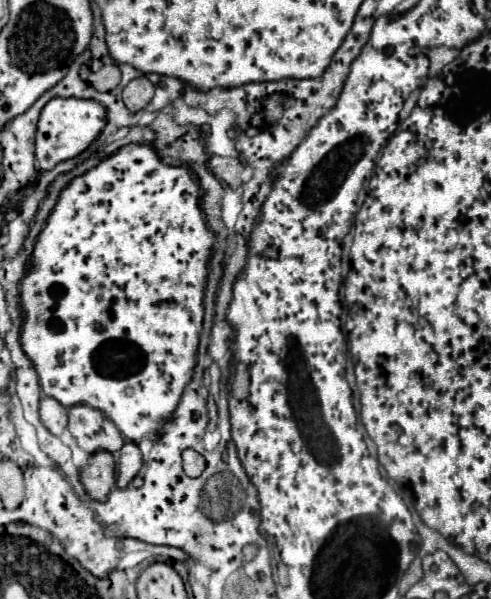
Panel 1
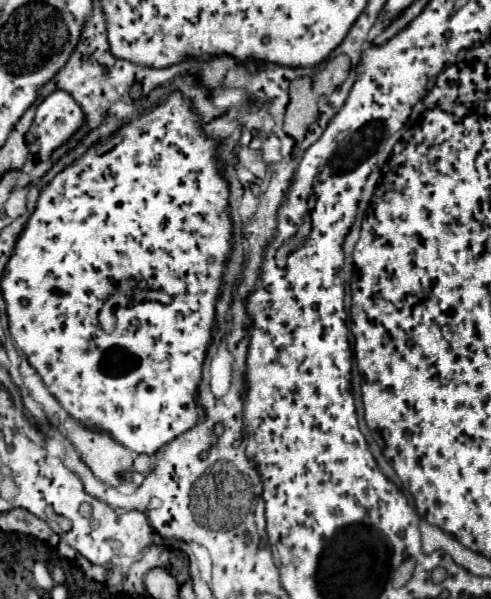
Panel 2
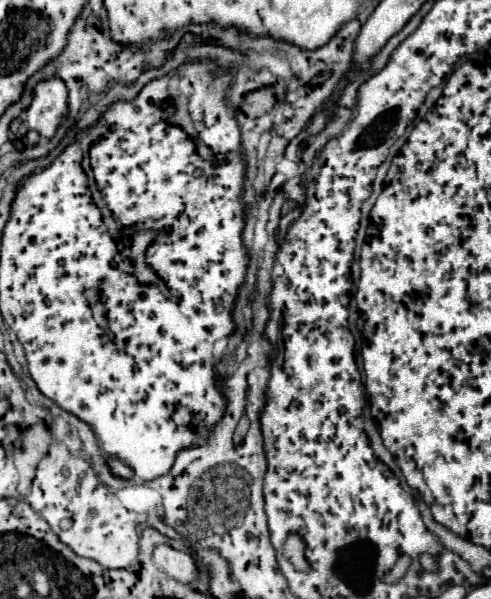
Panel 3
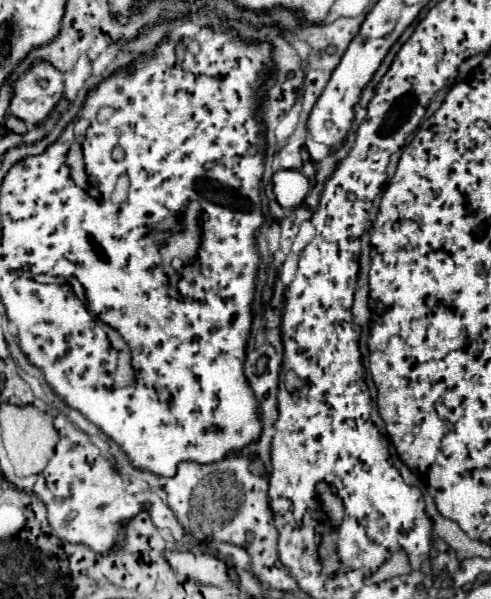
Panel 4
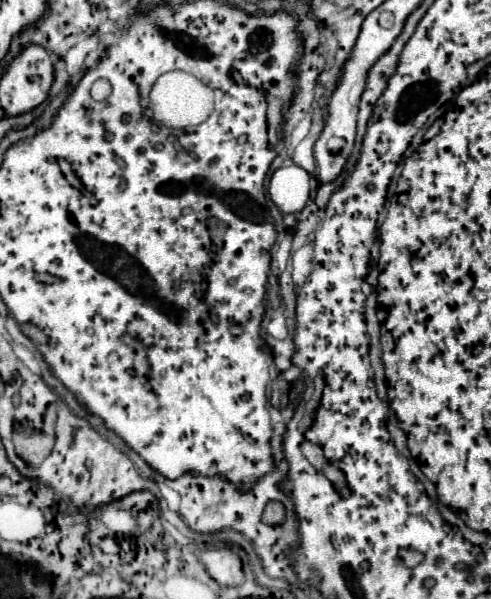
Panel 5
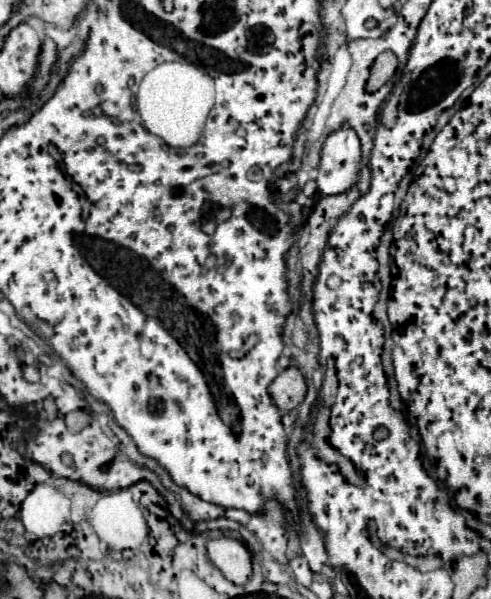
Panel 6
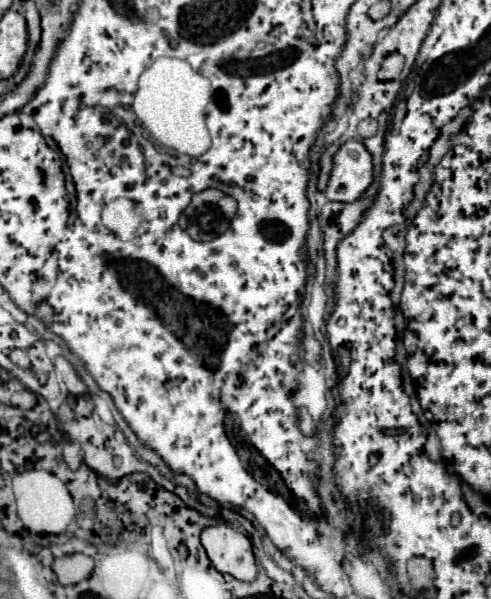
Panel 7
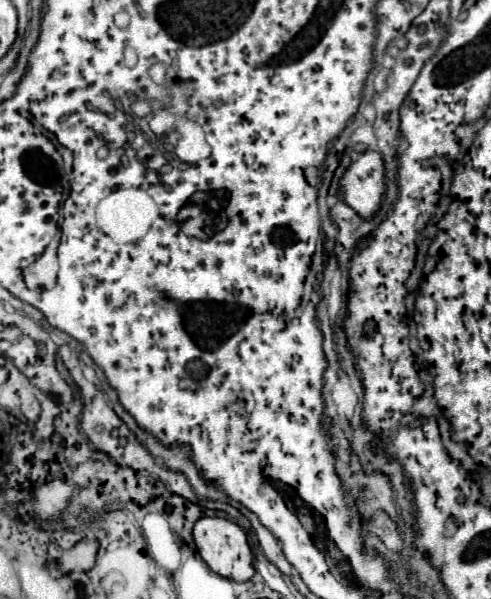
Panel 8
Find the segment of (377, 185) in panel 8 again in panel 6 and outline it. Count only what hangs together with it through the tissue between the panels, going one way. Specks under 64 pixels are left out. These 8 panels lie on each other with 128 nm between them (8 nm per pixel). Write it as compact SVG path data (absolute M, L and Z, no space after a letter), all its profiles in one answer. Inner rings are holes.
M352 128L332 132L322 146L318 166L318 190L324 196L346 192L360 170L360 140Z

